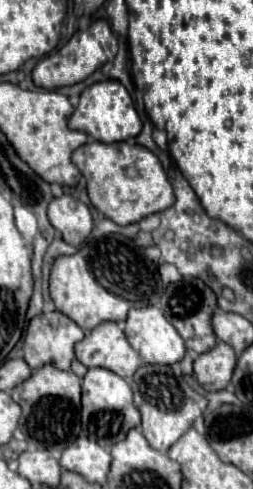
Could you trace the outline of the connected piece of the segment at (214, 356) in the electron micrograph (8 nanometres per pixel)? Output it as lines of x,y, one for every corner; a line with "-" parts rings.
219,341
211,351
201,353
195,359
195,379
205,391
221,391
231,381
237,355
235,351

